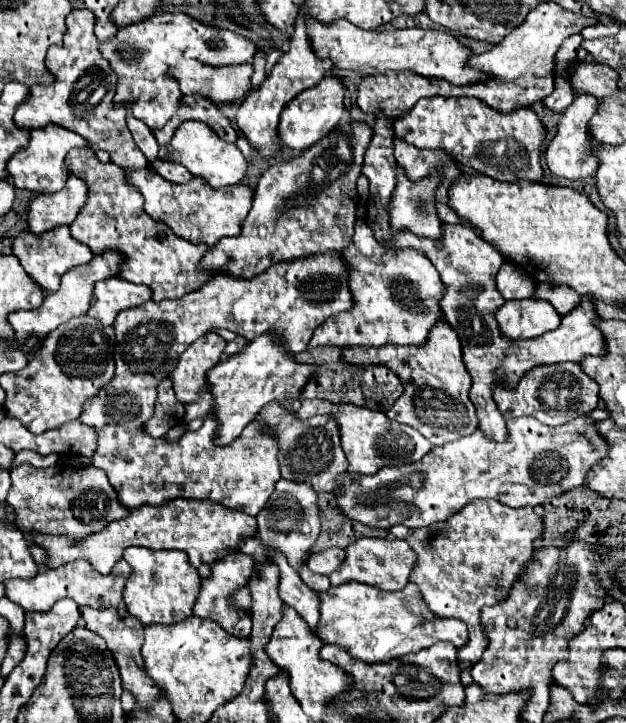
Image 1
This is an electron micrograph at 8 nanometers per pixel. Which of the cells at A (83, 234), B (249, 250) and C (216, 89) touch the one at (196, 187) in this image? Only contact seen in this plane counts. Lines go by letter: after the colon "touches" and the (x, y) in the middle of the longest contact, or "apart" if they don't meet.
A: touches (160, 219)
B: touches (241, 222)
C: apart

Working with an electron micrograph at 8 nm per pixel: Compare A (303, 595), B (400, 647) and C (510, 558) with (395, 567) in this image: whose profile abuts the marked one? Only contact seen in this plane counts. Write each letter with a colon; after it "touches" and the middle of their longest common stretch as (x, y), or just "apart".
A: apart
B: touches (372, 585)
C: touches (415, 555)

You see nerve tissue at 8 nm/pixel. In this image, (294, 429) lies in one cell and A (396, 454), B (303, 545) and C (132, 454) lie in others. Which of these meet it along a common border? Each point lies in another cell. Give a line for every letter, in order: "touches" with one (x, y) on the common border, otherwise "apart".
A: touches (342, 447)
B: touches (301, 480)
C: touches (278, 444)

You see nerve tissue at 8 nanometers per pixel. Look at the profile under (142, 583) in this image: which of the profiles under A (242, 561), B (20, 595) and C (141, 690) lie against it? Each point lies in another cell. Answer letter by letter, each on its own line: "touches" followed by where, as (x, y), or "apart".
A: touches (197, 596)
B: touches (125, 585)
C: touches (136, 618)

